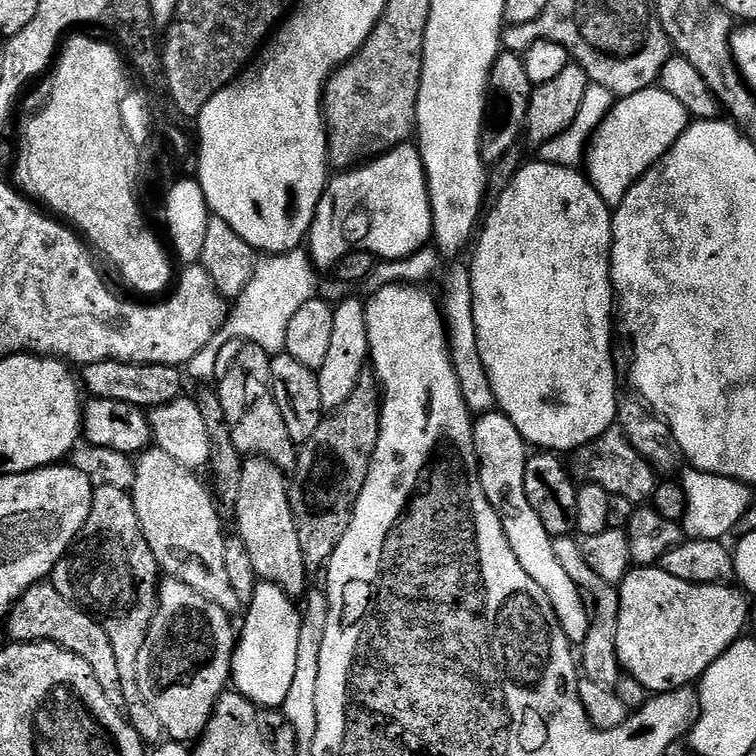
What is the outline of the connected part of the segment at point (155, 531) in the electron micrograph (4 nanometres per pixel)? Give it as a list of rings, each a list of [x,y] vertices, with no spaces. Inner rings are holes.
[[[155,446],[139,453],[134,461],[136,477],[131,491],[134,493],[138,522],[150,550],[154,550],[154,558],[160,563],[161,573],[194,586],[194,590],[226,613],[241,611],[238,595],[226,574],[226,530],[222,526],[217,503],[205,481],[203,484],[193,469],[178,466],[178,462],[174,462],[166,450]]]

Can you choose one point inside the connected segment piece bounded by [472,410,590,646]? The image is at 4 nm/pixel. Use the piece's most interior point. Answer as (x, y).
(501, 450)

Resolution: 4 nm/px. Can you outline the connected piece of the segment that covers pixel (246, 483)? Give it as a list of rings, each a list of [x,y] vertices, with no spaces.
[[[245,459],[242,466],[242,483],[238,489],[235,531],[245,542],[257,577],[261,581],[276,584],[287,596],[300,598],[308,592],[310,565],[302,558],[302,546],[298,546],[298,526],[292,513],[290,484],[285,473],[269,460]]]

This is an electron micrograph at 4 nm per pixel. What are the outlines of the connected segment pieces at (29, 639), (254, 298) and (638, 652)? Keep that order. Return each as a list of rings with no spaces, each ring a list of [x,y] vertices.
[[[50,582],[34,585],[8,613],[6,621],[8,640],[18,644],[57,644],[68,652],[78,654],[94,670],[94,678],[98,678],[98,686],[102,686],[102,694],[110,698],[110,702],[119,709],[125,707],[122,694],[122,678],[118,675],[118,661],[114,658],[114,646],[110,646],[110,638],[106,638],[106,630],[96,623],[87,612],[81,612],[75,604],[71,604]]]
[[[307,251],[265,255],[257,263],[246,290],[242,290],[242,294],[237,296],[231,305],[230,319],[217,332],[216,337],[186,365],[187,375],[191,379],[193,376],[196,380],[204,380],[200,382],[215,381],[218,376],[216,367],[220,364],[220,347],[227,340],[248,340],[244,342],[270,354],[283,353],[290,318],[294,318],[294,314],[298,314],[298,310],[302,310],[302,306],[306,306],[306,302],[310,302],[317,295],[316,275],[317,269]]]
[[[636,566],[629,572],[628,577],[618,585],[618,591],[620,593],[620,609],[618,610],[618,638],[616,639],[616,645],[618,646],[620,667],[627,675],[638,678],[638,682],[642,682],[642,686],[646,686],[646,690],[649,694],[672,692],[675,688],[686,688],[695,685],[697,681],[703,677],[704,671],[706,671],[723,652],[727,652],[731,644],[741,639],[748,628],[750,600],[749,597],[736,586],[729,586],[728,584],[691,584],[690,582],[682,582],[682,578],[674,578],[674,574],[667,572],[663,566]]]

